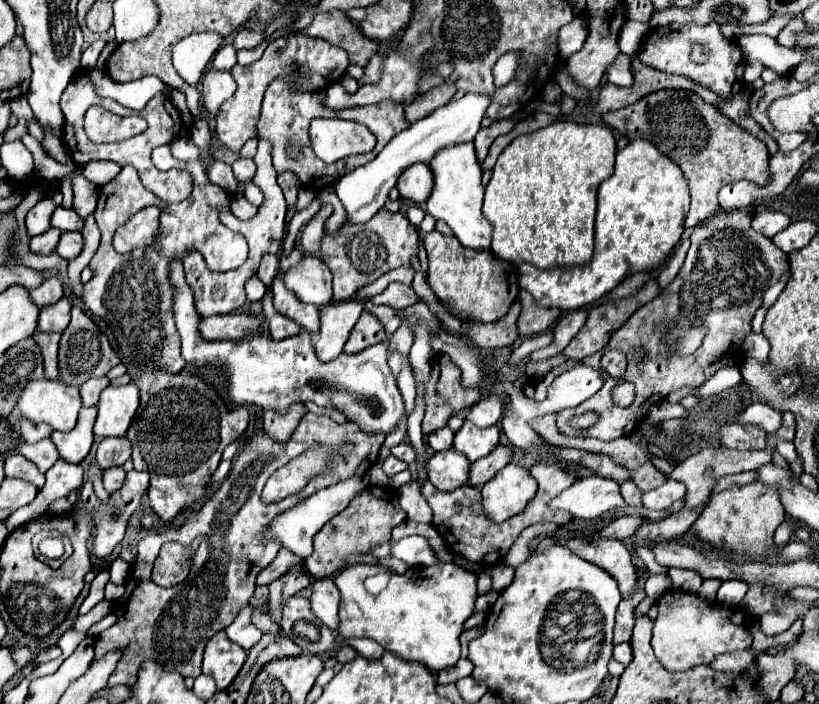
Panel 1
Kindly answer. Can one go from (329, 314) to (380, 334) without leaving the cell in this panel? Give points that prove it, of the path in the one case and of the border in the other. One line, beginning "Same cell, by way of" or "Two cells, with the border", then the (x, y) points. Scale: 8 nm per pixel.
Two cells, with the border (344, 352), (344, 347), (348, 342), (352, 329), (356, 326), (356, 323), (358, 322), (360, 315), (365, 310)

